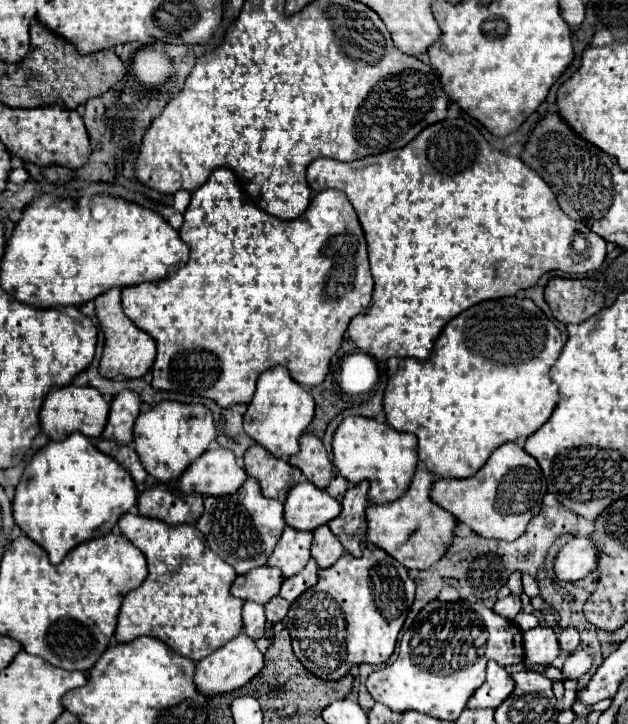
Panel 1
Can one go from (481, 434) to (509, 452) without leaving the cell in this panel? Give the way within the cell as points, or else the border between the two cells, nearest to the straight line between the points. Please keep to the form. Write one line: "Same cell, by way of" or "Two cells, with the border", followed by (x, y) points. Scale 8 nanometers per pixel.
Two cells, with the border (436, 479), (467, 479), (468, 477), (473, 477), (486, 464), (490, 455), (500, 445), (516, 442)

